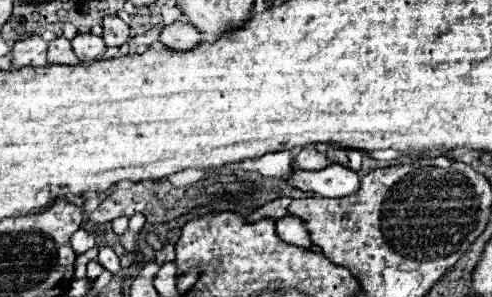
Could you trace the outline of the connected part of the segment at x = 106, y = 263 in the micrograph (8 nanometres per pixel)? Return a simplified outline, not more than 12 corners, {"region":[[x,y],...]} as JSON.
{"region":[[101,247],[98,263],[110,273],[120,271],[120,261],[110,247]]}

